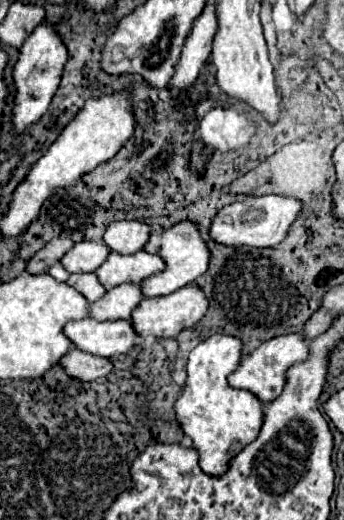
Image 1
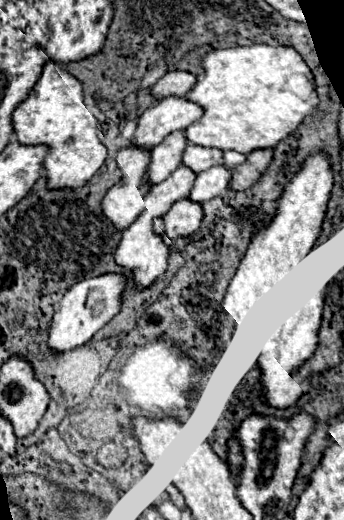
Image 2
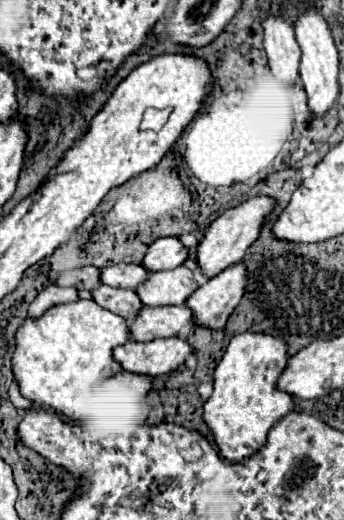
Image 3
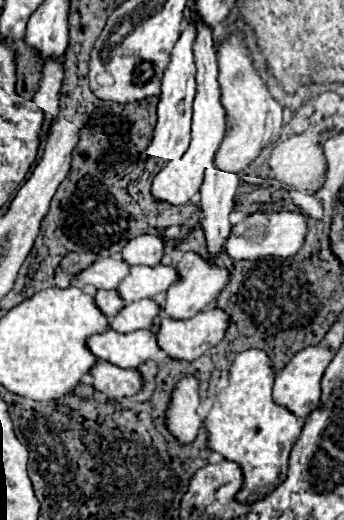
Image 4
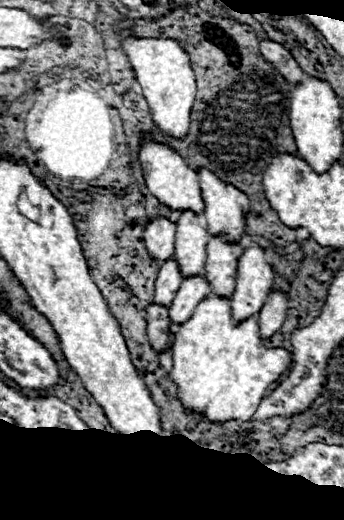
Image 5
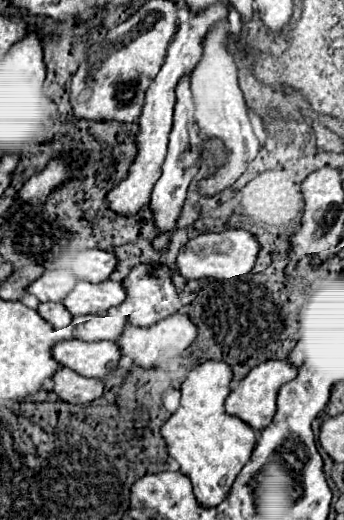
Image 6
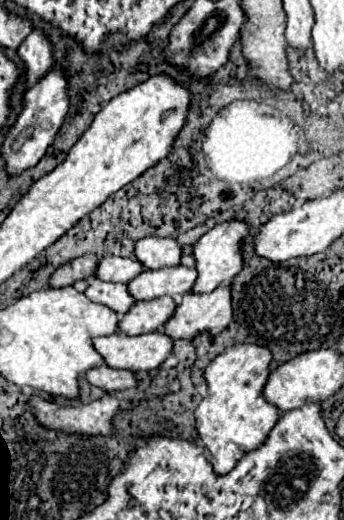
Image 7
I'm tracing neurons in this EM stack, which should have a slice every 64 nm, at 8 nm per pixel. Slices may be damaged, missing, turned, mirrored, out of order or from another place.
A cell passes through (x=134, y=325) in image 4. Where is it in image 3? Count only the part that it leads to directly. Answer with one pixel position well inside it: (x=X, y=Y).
(x=156, y=323)

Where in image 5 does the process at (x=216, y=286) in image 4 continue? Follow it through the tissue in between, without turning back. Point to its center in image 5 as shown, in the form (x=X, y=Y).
(x=170, y=178)

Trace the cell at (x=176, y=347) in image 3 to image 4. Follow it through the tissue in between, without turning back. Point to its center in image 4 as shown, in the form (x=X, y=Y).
(x=129, y=351)

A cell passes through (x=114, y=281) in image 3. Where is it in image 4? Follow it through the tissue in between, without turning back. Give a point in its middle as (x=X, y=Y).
(x=107, y=274)

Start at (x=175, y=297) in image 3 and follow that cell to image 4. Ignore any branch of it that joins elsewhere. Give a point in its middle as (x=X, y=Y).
(x=143, y=282)

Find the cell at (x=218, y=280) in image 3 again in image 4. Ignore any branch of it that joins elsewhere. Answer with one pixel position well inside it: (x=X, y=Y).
(x=191, y=340)

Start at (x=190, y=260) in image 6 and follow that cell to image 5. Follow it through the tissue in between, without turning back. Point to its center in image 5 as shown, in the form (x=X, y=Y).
(x=162, y=66)

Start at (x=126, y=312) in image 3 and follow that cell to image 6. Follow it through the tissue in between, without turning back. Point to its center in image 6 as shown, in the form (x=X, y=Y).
(x=55, y=313)

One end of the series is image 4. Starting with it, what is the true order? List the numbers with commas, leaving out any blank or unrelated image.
4, 6, 1, 2, 7, 5, 3

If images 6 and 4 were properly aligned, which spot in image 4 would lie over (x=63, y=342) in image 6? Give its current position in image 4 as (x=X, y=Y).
(x=105, y=336)

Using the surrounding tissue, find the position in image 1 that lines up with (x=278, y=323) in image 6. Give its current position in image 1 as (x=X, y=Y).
(x=284, y=300)

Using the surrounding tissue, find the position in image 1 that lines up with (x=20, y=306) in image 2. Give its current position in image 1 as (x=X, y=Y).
(x=327, y=248)

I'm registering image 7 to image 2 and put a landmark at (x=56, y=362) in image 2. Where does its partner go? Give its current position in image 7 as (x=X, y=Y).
(x=336, y=204)

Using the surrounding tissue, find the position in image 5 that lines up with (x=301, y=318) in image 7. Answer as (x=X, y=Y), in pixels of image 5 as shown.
(x=256, y=123)

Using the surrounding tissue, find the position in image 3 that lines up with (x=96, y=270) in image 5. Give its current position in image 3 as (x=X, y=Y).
(x=108, y=204)

